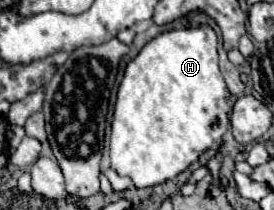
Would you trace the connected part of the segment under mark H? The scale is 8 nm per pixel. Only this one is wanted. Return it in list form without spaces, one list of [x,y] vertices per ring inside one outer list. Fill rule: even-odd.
[[[209,25],[159,33],[145,43],[137,57],[125,67],[111,121],[111,167],[119,175],[129,177],[135,187],[153,187],[177,177],[191,163],[195,163],[201,153],[211,149],[213,143],[221,141],[229,127],[227,95],[229,91],[219,71],[217,35]]]

